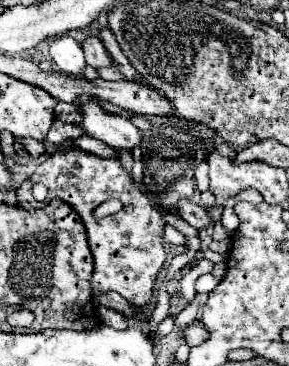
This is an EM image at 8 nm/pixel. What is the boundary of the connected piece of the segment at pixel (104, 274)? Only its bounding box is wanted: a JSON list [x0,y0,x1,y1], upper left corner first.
[17,150,167,312]

